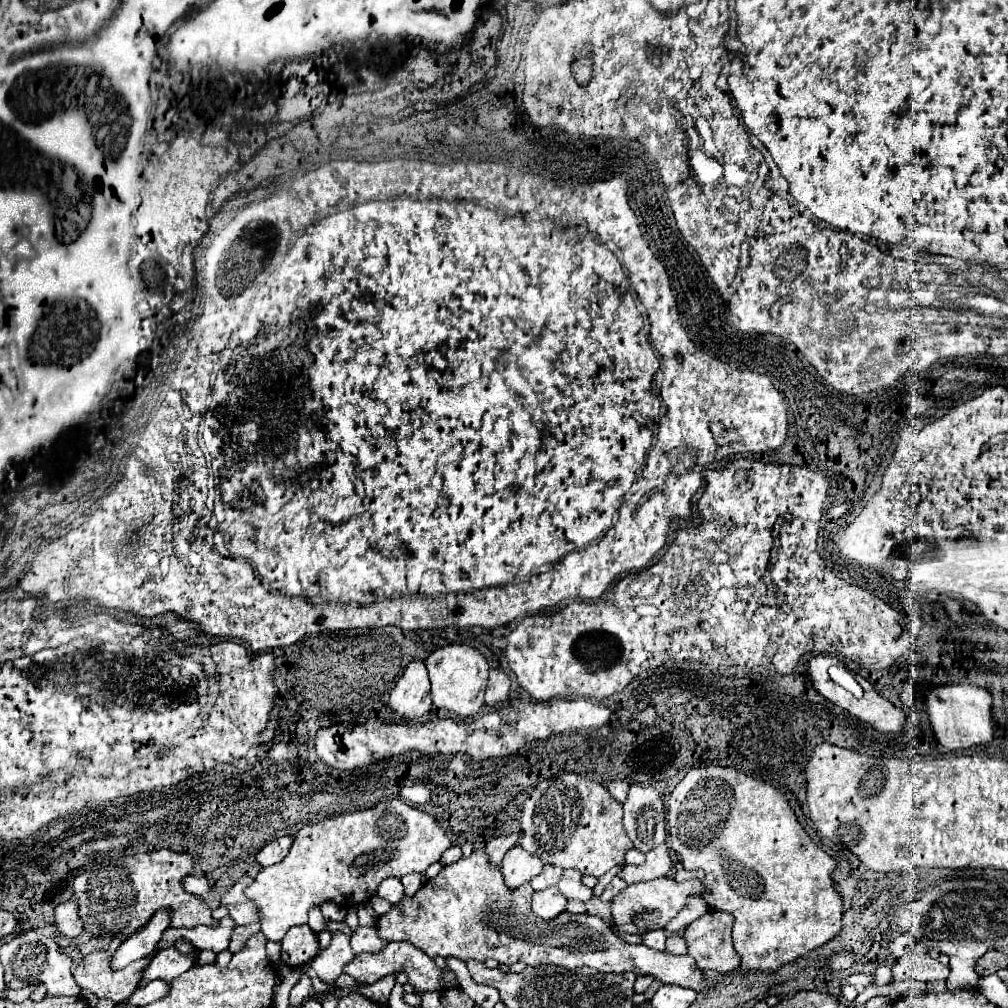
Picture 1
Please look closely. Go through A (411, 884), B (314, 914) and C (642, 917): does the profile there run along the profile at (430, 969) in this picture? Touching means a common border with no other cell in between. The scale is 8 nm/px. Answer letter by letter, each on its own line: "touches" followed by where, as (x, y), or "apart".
A: apart
B: apart
C: apart

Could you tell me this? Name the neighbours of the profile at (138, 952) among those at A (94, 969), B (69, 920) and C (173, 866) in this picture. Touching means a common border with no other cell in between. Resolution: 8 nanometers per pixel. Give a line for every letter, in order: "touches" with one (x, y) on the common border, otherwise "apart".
A: touches (128, 964)
B: apart
C: touches (149, 921)

